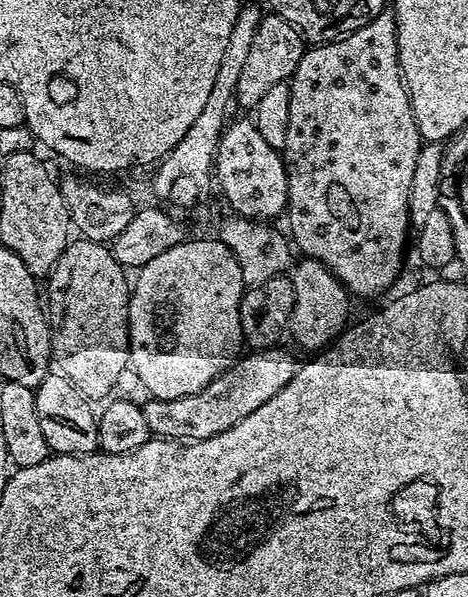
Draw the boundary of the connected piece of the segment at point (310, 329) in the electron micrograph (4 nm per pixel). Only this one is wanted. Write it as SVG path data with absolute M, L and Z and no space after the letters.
M302 257L292 267L291 277L295 304L291 308L289 317L288 337L290 339L293 337L295 345L302 346L305 350L313 350L309 352L320 352L342 330L346 329L347 323L350 321L349 301L351 301L351 295L345 289L344 284L323 263L314 258Z

